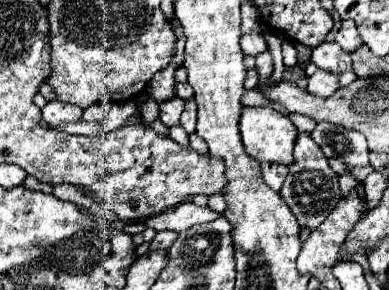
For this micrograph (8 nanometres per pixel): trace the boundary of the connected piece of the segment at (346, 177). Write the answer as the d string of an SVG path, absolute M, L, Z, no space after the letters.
M347 168L344 173L339 176L339 185L341 193L343 193L343 197L346 197L352 190L355 190L355 188L361 184L362 182L351 176L349 168Z

